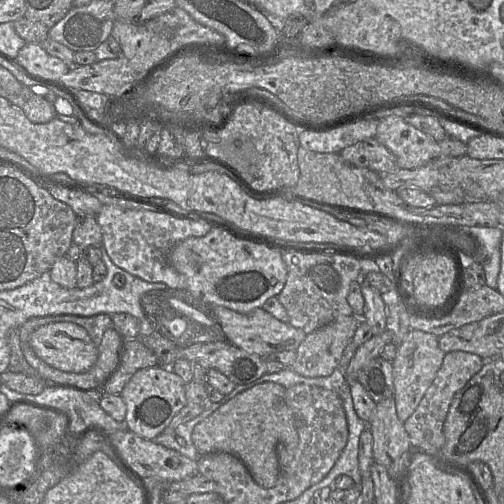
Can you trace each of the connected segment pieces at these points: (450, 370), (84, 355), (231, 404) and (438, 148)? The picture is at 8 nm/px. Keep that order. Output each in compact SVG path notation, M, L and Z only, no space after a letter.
M452 351L445 354L443 363L432 384L414 413L404 422L405 430L410 437L413 448L425 448L430 451L442 449L445 443L443 427L451 402L455 394L481 370L483 365L484 359L470 352Z
M52 322L40 326L30 335L29 345L42 361L63 372L86 372L98 358L98 348L87 331L72 322Z
M263 382L246 389L222 404L192 431L193 444L200 455L227 452L237 456L247 467L254 481L263 488L273 488L279 475L278 444L297 447L299 435L293 410L286 401L286 388L275 382Z
M390 115L380 119L375 138L383 144L395 156L396 164L399 169L414 169L426 165L431 160L440 156L462 157L466 155L466 144L453 137L446 136L442 141L436 141L431 136L405 122L404 118L396 115Z

